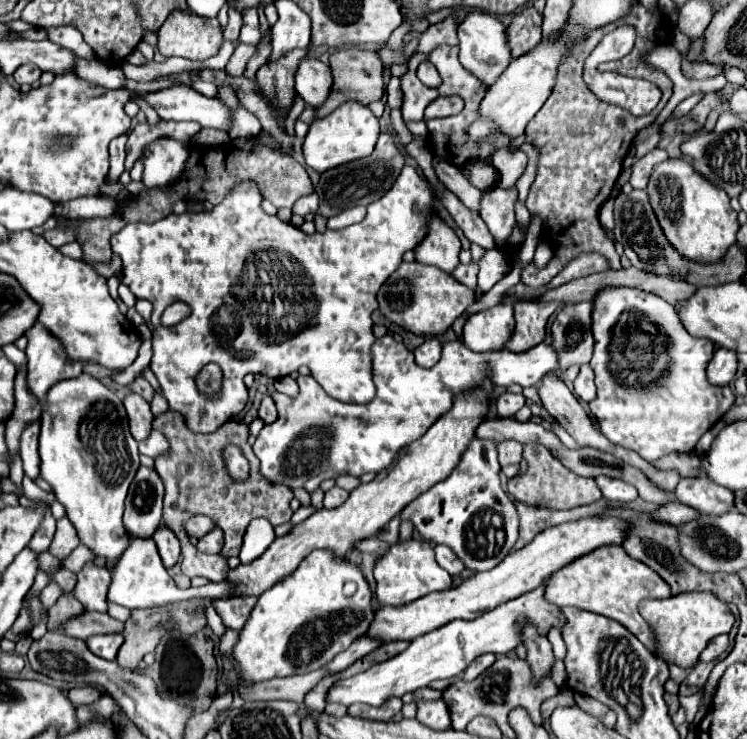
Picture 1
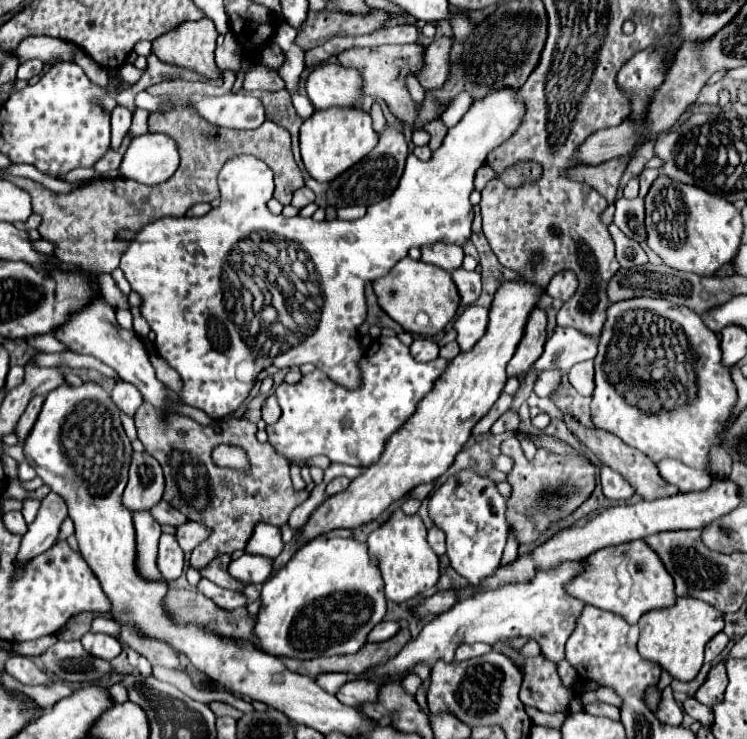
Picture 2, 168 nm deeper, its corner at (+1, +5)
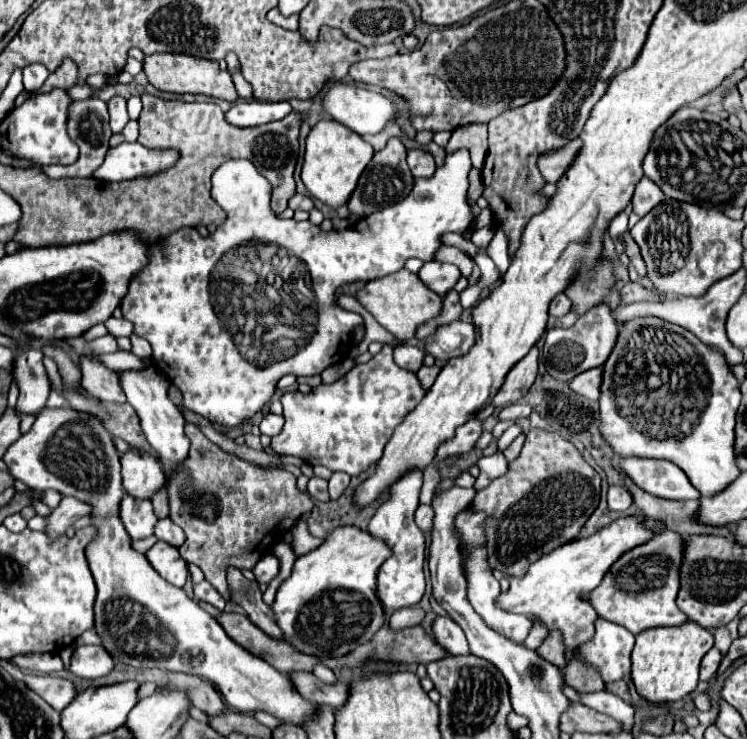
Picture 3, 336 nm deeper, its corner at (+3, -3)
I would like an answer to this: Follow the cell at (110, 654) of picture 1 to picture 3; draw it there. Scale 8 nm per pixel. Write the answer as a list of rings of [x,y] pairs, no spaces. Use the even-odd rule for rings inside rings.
[[[77,646],[69,660],[69,672],[77,678],[95,680],[113,670],[113,660],[101,646]]]

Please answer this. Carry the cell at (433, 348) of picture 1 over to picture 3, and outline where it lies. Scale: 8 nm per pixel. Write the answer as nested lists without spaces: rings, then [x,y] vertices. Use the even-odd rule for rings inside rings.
[[[399,344],[393,352],[393,358],[395,358],[395,364],[405,368],[405,370],[411,370],[411,372],[417,372],[423,364],[423,356],[425,352],[419,348],[419,346],[413,346],[413,344]]]

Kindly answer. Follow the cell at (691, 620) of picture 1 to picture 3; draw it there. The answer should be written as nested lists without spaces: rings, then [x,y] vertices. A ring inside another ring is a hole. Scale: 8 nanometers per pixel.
[[[691,620],[673,628],[651,628],[637,634],[631,654],[631,680],[641,698],[651,704],[675,702],[689,696],[699,684],[699,664],[713,646],[713,636]]]

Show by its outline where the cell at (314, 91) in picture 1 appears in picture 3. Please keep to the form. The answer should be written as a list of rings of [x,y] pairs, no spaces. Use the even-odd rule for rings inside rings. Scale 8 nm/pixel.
[[[335,82],[327,90],[323,104],[325,104],[327,114],[333,120],[351,128],[359,136],[379,134],[389,122],[395,122],[395,118],[397,118],[397,106],[391,98],[385,98],[379,92],[371,92],[371,90],[365,90],[365,88],[359,88],[359,86],[353,86],[353,84],[345,84],[345,82]]]

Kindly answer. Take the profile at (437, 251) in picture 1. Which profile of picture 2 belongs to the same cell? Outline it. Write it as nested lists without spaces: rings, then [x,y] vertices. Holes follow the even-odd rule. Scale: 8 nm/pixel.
[[[431,244],[421,248],[421,260],[427,264],[435,264],[447,272],[455,270],[463,262],[463,250],[457,244]]]

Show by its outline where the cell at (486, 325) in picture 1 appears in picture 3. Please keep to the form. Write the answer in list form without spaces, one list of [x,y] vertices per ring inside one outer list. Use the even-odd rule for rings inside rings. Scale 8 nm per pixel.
[[[457,320],[447,326],[437,326],[435,334],[425,338],[425,352],[431,354],[435,360],[447,362],[451,358],[467,354],[473,342],[475,342],[473,324]]]

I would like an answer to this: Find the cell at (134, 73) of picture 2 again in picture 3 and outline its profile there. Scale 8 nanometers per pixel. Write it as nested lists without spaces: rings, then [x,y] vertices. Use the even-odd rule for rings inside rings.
[[[85,84],[85,86],[73,86],[73,88],[67,88],[67,92],[71,94],[73,100],[83,100],[83,98],[89,98],[89,96],[95,92],[95,88],[91,88],[89,84]]]

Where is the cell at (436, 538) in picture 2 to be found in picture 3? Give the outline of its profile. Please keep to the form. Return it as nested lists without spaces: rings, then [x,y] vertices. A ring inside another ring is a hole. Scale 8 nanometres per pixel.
[[[419,504],[417,512],[415,512],[415,522],[417,522],[417,526],[425,534],[431,534],[431,528],[433,528],[433,508],[429,504]]]

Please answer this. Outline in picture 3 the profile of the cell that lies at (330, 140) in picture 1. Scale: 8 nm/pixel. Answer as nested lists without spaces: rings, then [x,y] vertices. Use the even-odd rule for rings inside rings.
[[[321,120],[311,128],[307,136],[301,180],[313,198],[321,200],[331,208],[339,208],[351,198],[359,176],[371,162],[371,158],[373,148],[359,134],[351,132],[347,126],[335,120]]]

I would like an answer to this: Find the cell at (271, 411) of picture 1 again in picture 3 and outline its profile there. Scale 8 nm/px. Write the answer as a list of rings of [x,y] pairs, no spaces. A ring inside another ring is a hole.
[[[267,414],[267,416],[263,416],[263,420],[261,420],[261,424],[259,424],[259,430],[261,430],[261,434],[265,434],[265,436],[275,436],[275,434],[281,432],[283,422],[285,422],[283,416]]]

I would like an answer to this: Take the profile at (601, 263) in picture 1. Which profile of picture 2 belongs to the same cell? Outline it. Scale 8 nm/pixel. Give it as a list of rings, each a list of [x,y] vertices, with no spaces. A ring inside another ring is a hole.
[[[561,270],[561,272],[557,272],[557,274],[551,278],[551,282],[549,282],[549,286],[545,288],[545,292],[547,292],[549,296],[553,296],[553,298],[569,300],[569,298],[573,296],[573,292],[577,290],[577,286],[579,286],[577,274],[571,272],[571,270]]]

